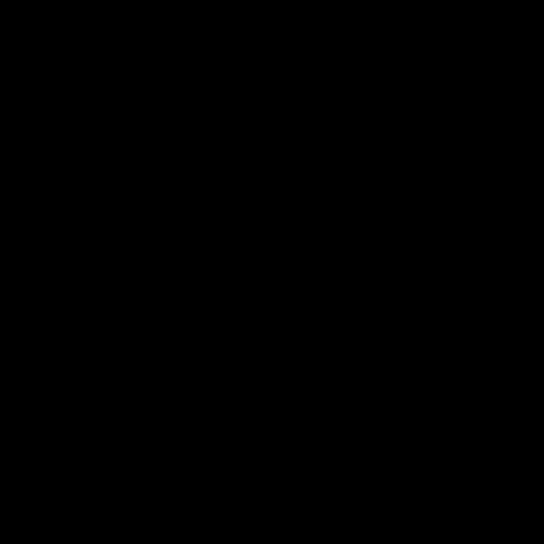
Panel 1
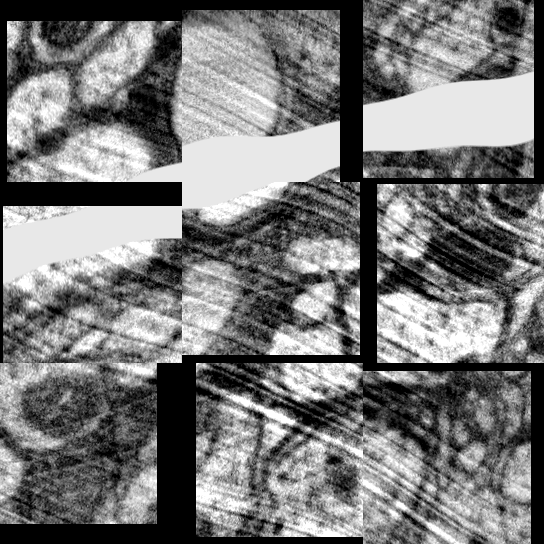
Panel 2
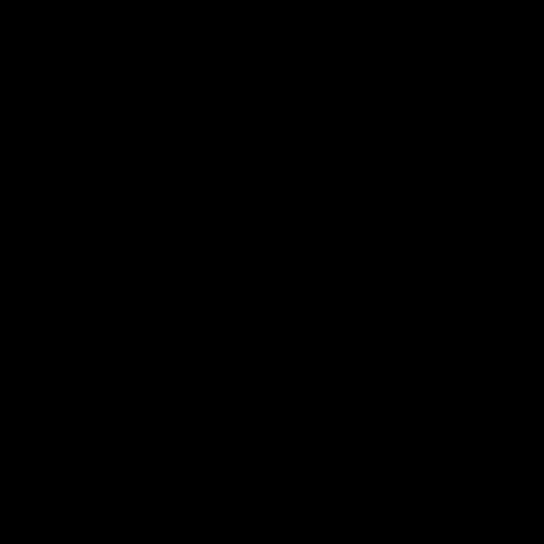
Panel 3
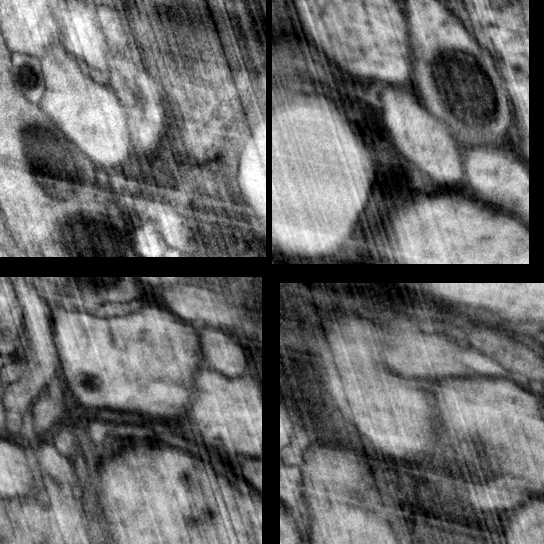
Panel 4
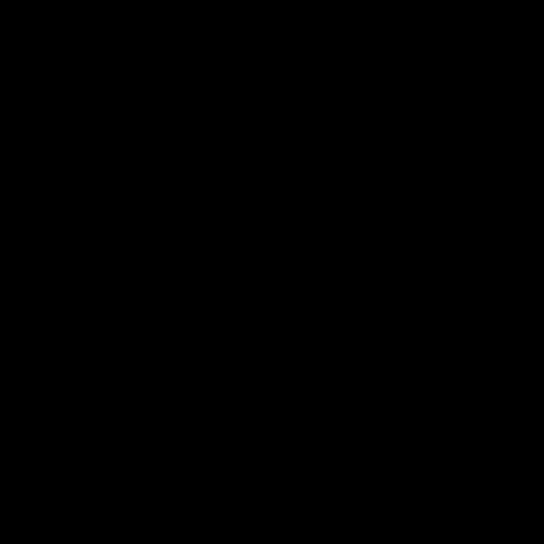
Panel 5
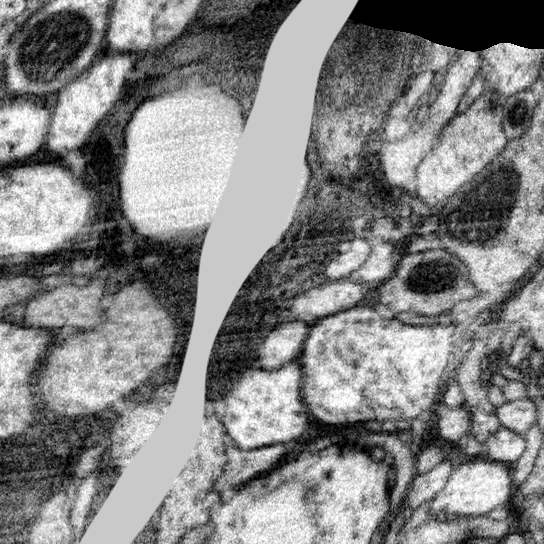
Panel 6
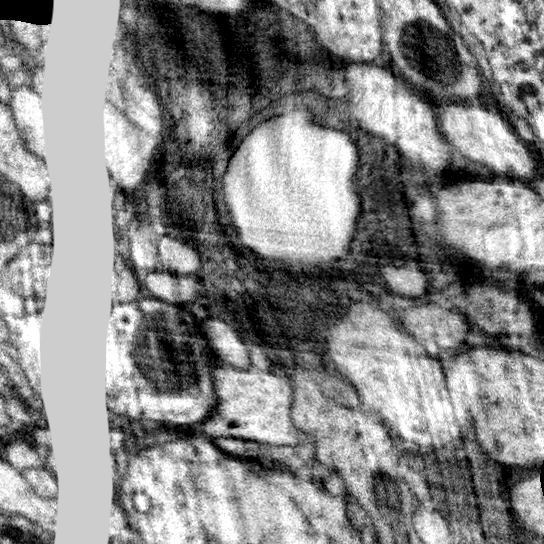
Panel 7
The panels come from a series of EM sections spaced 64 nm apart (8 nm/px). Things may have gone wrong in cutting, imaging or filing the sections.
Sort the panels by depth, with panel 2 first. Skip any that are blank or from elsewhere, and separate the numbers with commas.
2, 4, 6, 7

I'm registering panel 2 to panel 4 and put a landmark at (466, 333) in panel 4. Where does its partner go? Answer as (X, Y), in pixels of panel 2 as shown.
(97, 308)

